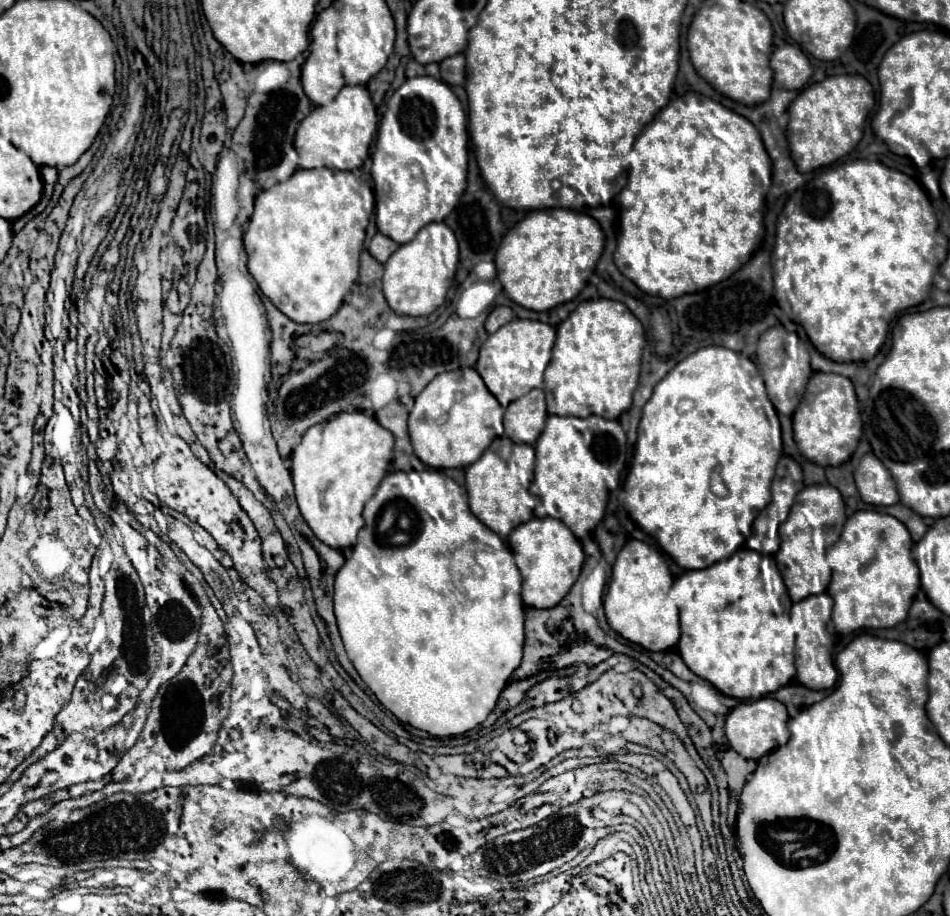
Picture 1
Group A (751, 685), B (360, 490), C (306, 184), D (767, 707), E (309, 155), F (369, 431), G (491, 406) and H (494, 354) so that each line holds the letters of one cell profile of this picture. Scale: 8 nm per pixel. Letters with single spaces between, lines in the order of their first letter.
A
B F
C
D
E
G
H

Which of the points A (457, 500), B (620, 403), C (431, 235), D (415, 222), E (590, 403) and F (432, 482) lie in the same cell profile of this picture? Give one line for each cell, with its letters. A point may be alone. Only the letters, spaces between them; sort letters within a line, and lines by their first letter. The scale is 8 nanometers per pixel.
A F
B E
C
D

